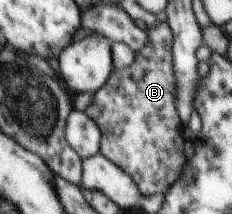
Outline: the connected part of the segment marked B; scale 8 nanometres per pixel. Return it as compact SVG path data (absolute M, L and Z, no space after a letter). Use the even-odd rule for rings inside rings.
M155 21L154 25L149 28L149 42L138 51L134 51L134 62L131 66L125 69L113 69L113 72L110 74L110 77L107 79L107 82L99 89L96 90L95 96L92 104L86 109L86 113L89 115L89 118L92 118L97 126L102 132L102 140L100 145L100 153L113 161L113 164L116 164L118 167L121 167L131 178L135 181L135 184L138 186L140 193L143 197L148 197L152 194L163 193L172 186L174 182L179 180L179 177L182 175L184 166L186 162L184 161L184 152L183 144L185 141L183 139L183 128L184 124L181 122L178 114L178 108L176 107L176 76L174 73L174 66L172 61L172 46L174 43L174 36L167 21Z

